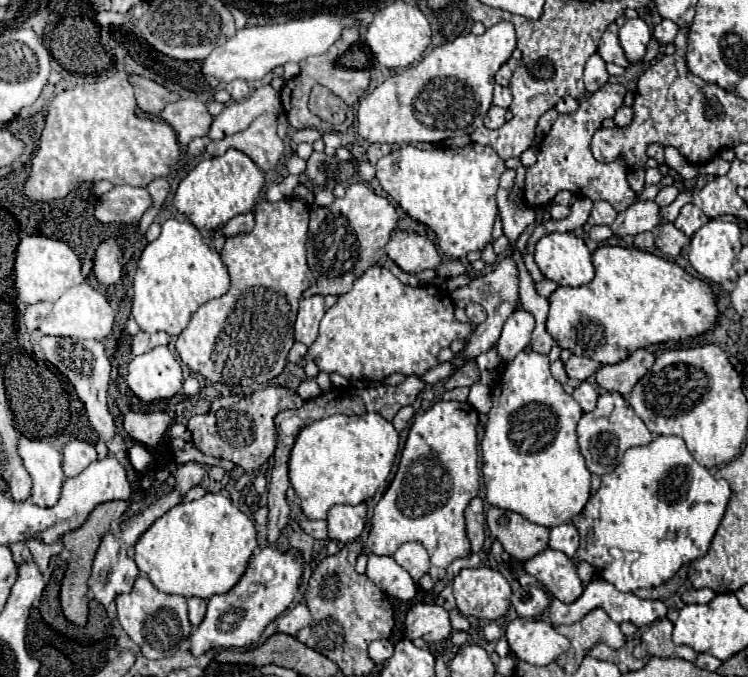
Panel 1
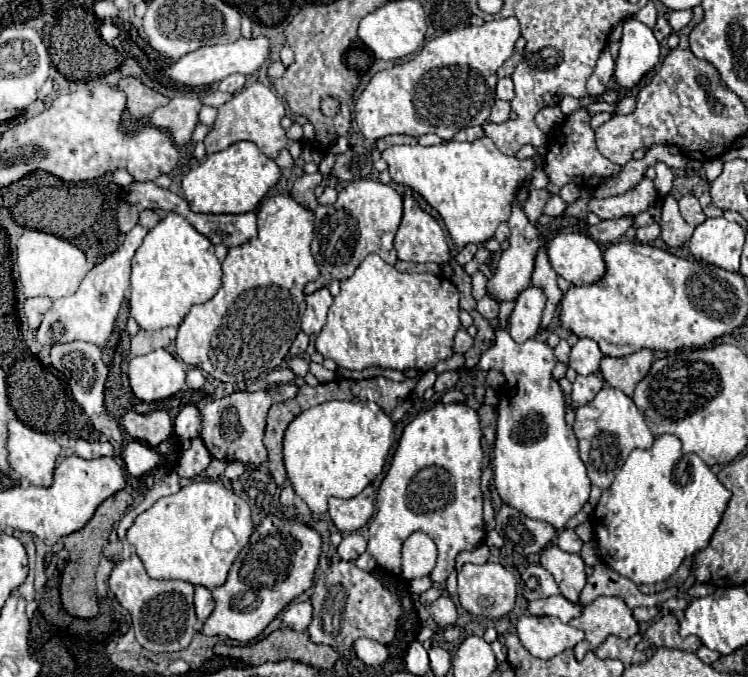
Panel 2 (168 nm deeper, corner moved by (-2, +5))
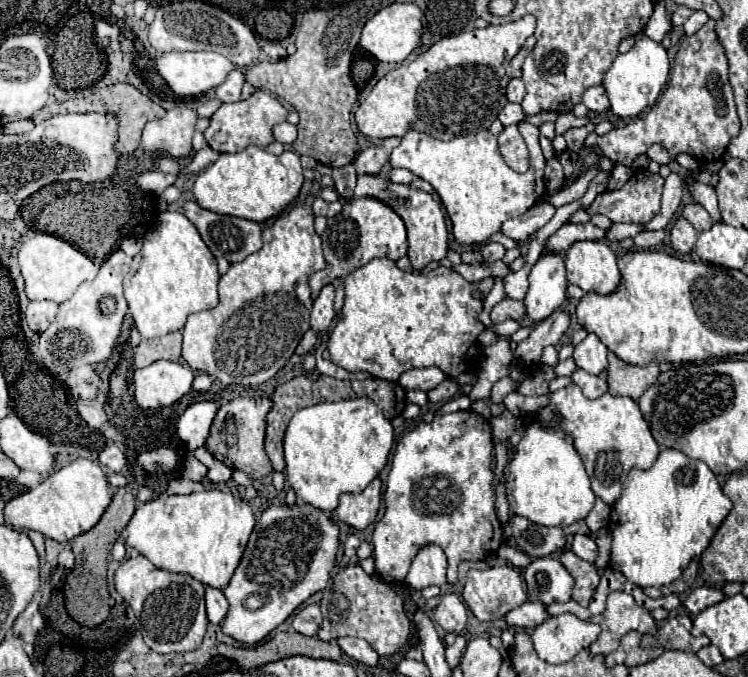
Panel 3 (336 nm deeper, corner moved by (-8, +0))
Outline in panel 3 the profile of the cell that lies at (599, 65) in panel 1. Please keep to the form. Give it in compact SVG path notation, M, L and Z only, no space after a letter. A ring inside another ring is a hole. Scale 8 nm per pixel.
M600 85L600 87L590 87L590 89L584 93L582 103L584 103L590 111L594 111L594 113L602 113L602 111L606 111L606 109L610 107L610 101L608 101L606 91L604 91L602 85Z

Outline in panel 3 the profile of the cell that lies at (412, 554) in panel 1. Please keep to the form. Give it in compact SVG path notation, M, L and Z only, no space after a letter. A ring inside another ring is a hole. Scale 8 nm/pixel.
M426 545L418 551L412 561L412 567L406 575L406 583L412 589L424 589L428 585L446 583L446 555L438 545Z

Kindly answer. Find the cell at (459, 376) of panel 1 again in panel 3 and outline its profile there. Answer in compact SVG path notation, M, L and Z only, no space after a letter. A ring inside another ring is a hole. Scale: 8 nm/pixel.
M446 379L446 381L442 381L436 389L432 389L432 391L428 393L428 399L430 399L432 403L444 403L444 401L454 399L456 393L458 393L458 383L456 383L454 379Z

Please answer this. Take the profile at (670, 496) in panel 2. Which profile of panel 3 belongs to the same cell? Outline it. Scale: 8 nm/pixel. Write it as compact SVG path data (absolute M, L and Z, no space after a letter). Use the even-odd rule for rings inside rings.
M662 449L650 469L634 467L622 483L622 497L612 505L610 531L612 531L612 553L610 567L618 567L626 579L638 587L662 587L676 581L688 563L702 555L710 545L718 527L732 509L732 501L722 493L716 475L706 463L694 461L676 449Z

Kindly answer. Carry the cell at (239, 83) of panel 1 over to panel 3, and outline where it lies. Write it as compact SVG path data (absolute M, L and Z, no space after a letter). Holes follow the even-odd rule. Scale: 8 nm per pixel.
M234 69L226 81L216 89L216 97L222 101L222 103L234 103L234 101L240 101L240 89L244 85L244 73L240 69Z

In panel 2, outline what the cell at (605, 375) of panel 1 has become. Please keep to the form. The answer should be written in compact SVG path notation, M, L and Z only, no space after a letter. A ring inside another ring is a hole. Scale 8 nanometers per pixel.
M638 350L630 356L622 356L622 358L604 356L600 370L602 370L604 380L612 388L618 388L626 396L632 396L636 384L648 374L652 360L654 360L654 354L650 350Z

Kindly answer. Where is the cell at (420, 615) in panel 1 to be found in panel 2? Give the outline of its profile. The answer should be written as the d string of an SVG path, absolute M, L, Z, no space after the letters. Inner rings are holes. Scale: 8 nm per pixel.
M440 596L434 604L428 604L426 610L432 616L432 620L438 622L440 626L444 626L444 628L452 626L456 622L456 618L458 618L456 606L454 606L454 602L448 596Z

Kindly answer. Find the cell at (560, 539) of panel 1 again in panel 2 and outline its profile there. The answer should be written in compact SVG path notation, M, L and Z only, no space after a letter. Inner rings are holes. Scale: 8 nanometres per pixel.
M562 530L562 532L558 534L556 544L558 544L558 548L562 548L564 552L574 552L574 554L580 554L580 550L582 550L582 546L584 546L584 542L576 536L574 530Z

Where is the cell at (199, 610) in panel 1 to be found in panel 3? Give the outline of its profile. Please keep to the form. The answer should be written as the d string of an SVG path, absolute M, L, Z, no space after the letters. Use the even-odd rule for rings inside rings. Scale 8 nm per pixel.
M206 587L206 613L208 613L208 621L214 625L218 625L226 617L228 601L220 589Z

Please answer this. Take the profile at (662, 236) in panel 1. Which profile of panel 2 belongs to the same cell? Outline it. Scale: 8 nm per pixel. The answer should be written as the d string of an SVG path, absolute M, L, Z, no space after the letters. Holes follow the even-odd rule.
M666 196L664 198L660 226L662 226L662 240L664 240L668 246L682 246L684 242L690 240L690 236L692 236L692 232L694 232L694 228L688 226L688 224L684 222L684 218L680 216L680 212L678 212L678 202L676 202L672 196Z

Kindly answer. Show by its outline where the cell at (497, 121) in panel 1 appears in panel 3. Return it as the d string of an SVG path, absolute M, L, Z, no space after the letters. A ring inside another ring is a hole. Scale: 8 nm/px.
M506 103L504 109L500 111L498 119L502 121L502 125L518 125L522 119L524 119L524 113L522 113L522 107L518 103Z

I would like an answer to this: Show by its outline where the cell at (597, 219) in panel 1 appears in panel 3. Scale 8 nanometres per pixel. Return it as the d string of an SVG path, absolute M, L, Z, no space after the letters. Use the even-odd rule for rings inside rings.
M638 171L624 187L600 193L588 213L602 213L612 223L648 223L660 211L662 185L660 175Z

